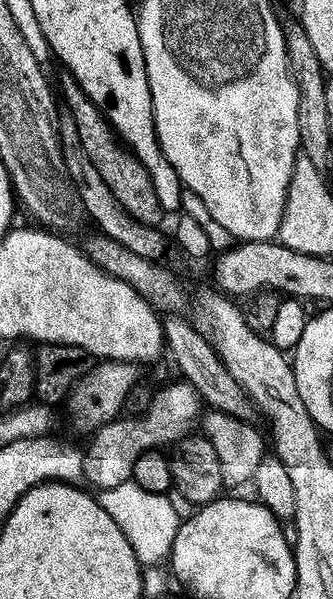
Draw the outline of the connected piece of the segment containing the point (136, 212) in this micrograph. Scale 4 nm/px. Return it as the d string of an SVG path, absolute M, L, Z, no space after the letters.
M60 72L59 85L63 88L63 97L69 107L68 112L77 127L77 133L85 155L99 171L101 179L105 181L116 201L124 211L140 225L148 227L160 226L165 216L163 204L157 197L153 187L152 177L148 169L141 163L130 148L127 148L118 134L104 116L103 110L97 108L92 101L83 94L83 88L75 82L75 76L69 72Z

